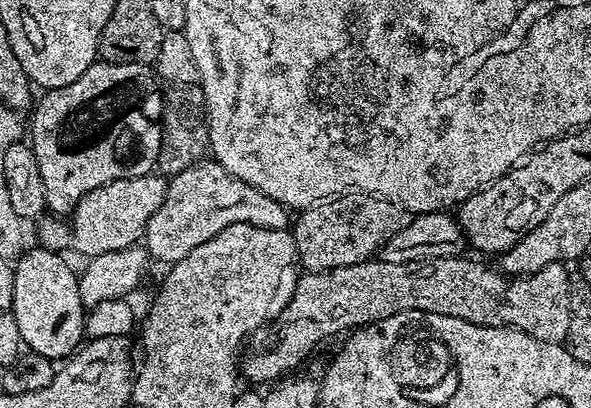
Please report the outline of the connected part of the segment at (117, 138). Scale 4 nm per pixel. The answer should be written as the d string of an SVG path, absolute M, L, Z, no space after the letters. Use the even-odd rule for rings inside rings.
M97 60L74 84L41 93L31 114L30 145L42 174L45 204L53 215L71 215L82 196L94 192L94 188L102 188L114 180L146 176L156 170L162 148L160 117L164 114L164 95L152 66Z

